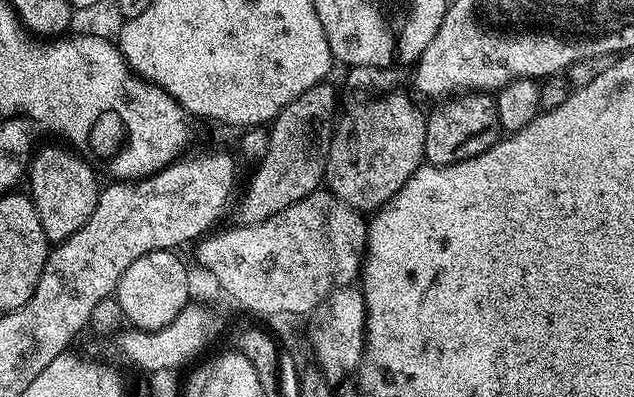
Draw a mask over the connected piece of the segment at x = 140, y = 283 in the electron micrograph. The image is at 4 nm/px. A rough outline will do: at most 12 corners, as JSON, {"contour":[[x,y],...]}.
{"contour":[[155,250],[116,285],[120,313],[161,330],[189,305],[179,253]]}

